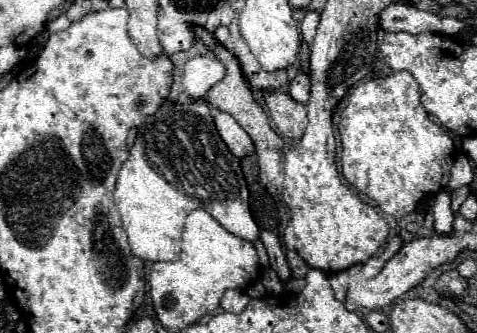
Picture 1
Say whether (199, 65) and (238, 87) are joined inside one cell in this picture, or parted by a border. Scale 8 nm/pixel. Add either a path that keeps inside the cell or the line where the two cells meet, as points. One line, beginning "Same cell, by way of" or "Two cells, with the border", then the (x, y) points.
Two cells, with the border (206, 99), (208, 90), (214, 84), (221, 82), (222, 78), (226, 75), (224, 65), (216, 56), (209, 53)

